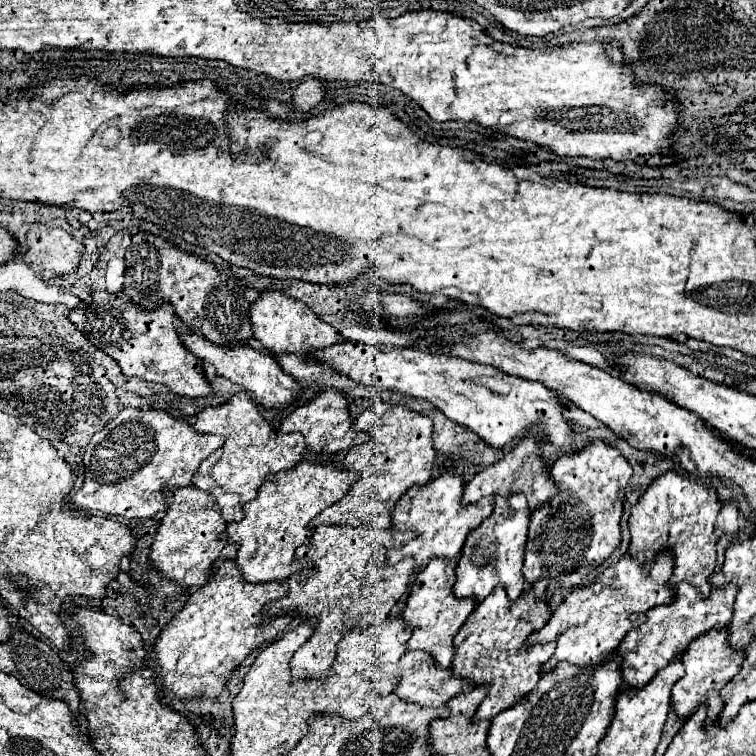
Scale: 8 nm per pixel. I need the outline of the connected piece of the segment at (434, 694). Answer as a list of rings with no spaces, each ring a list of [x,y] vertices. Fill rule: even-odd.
[[[405,652],[393,668],[399,676],[395,694],[401,696],[401,700],[417,704],[421,708],[445,706],[445,702],[449,702],[453,696],[473,690],[473,684],[461,684],[457,676],[449,676],[449,668],[433,668],[433,660],[429,660],[429,656],[423,656],[423,652]]]

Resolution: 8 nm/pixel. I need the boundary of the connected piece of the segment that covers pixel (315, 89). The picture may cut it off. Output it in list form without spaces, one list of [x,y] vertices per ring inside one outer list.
[[[305,80],[297,88],[293,88],[291,94],[291,106],[293,112],[309,112],[313,106],[317,106],[325,96],[323,84],[319,80]]]

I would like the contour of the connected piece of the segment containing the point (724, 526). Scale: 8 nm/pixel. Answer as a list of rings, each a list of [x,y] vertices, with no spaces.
[[[723,506],[717,518],[717,530],[721,534],[737,534],[737,506]]]

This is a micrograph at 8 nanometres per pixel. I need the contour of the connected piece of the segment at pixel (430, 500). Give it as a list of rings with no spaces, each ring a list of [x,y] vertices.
[[[449,472],[441,474],[425,488],[409,490],[393,508],[393,528],[399,532],[413,530],[417,536],[411,542],[407,542],[401,550],[389,550],[387,564],[393,566],[403,558],[411,558],[415,562],[417,572],[419,568],[425,568],[433,558],[453,560],[461,552],[467,534],[475,530],[493,510],[493,496],[479,500],[477,504],[469,504],[469,508],[461,508],[461,492],[463,492],[461,476]]]

